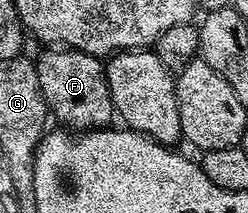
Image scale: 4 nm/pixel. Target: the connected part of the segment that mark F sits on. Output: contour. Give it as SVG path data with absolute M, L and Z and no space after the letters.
M48 47L41 57L35 58L38 71L38 87L42 87L42 99L46 99L49 114L61 121L68 131L103 129L114 121L112 96L104 74L106 65L94 55L86 55L77 49Z

